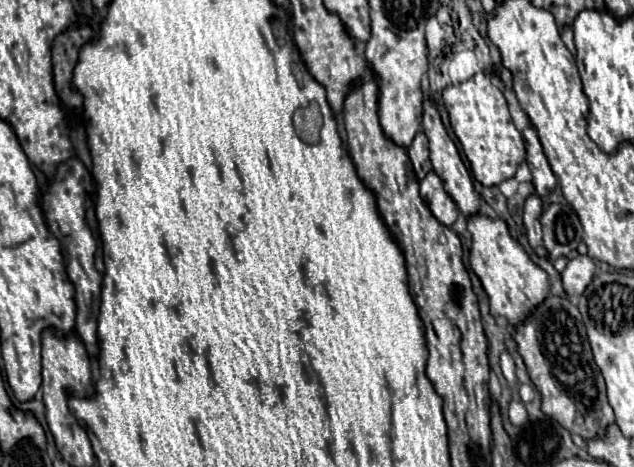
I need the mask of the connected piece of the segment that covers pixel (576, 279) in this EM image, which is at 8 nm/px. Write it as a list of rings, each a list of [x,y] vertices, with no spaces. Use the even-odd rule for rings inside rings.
[[[580,254],[574,256],[562,272],[564,290],[568,292],[568,296],[570,298],[580,296],[594,278],[594,272],[596,272],[596,264],[590,256],[580,256]]]

